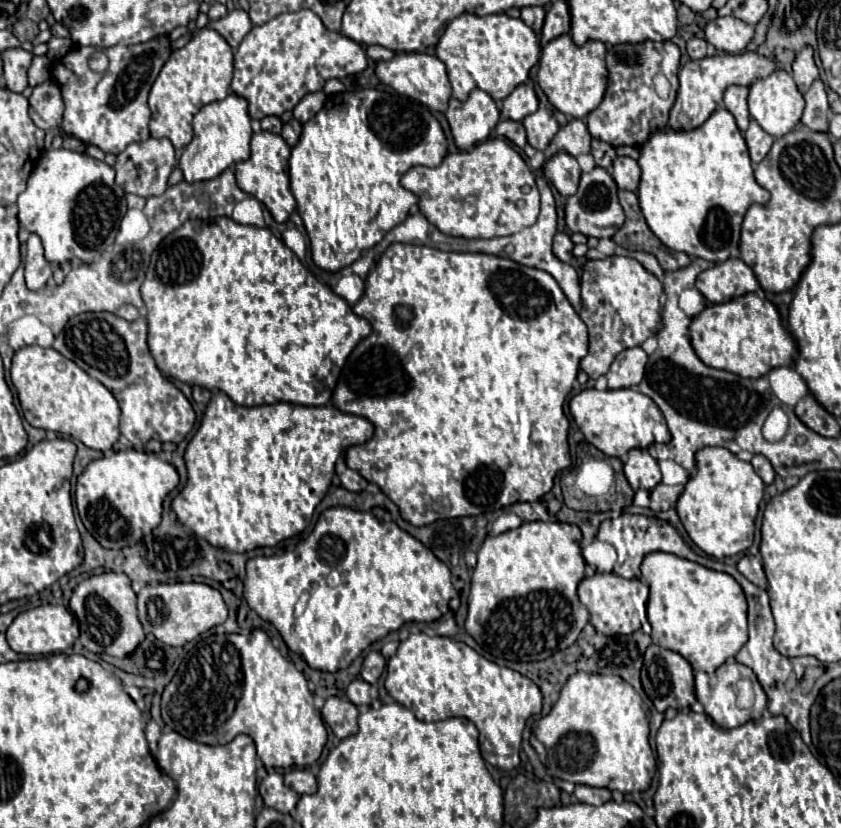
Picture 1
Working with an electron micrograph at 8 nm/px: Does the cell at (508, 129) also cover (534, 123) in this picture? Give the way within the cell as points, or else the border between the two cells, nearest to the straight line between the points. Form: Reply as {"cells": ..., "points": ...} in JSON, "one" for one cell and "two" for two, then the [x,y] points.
{"cells":"two","points":[[522,121],[523,126],[527,131],[528,143]]}

